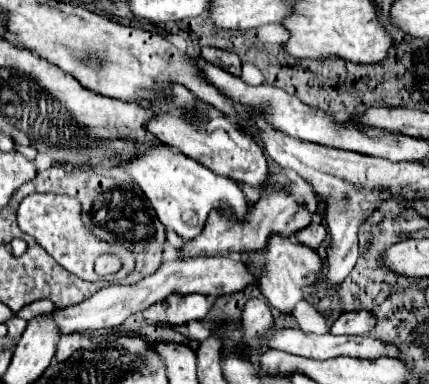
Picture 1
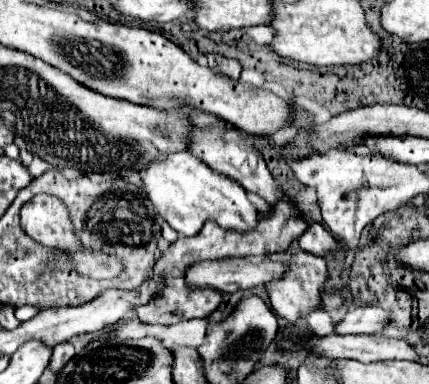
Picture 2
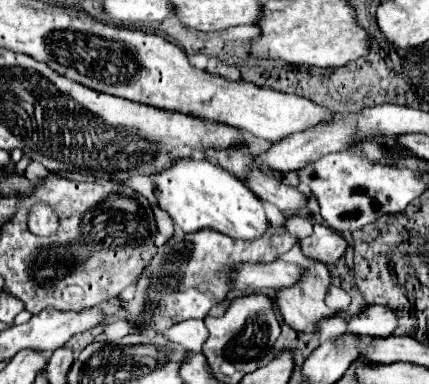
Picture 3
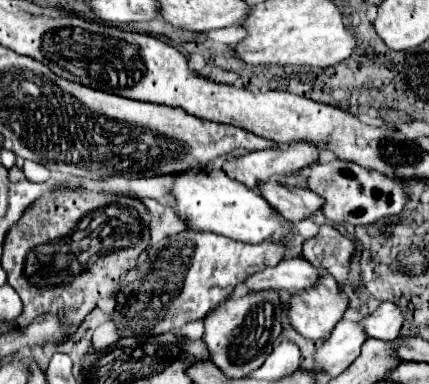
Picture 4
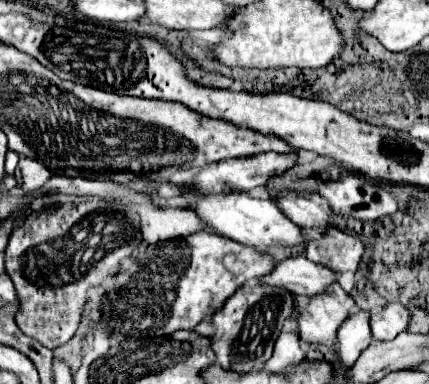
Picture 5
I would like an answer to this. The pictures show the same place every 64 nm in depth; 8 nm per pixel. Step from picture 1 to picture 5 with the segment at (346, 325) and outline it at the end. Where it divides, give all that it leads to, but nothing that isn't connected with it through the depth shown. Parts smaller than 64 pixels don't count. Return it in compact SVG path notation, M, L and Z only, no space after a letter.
M386 304L380 312L370 314L370 330L376 340L394 340L406 330L410 314L402 304Z

